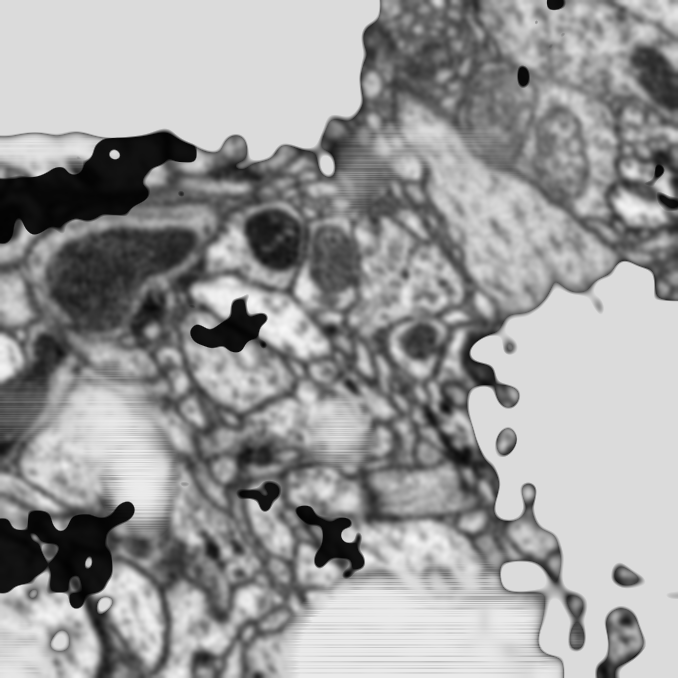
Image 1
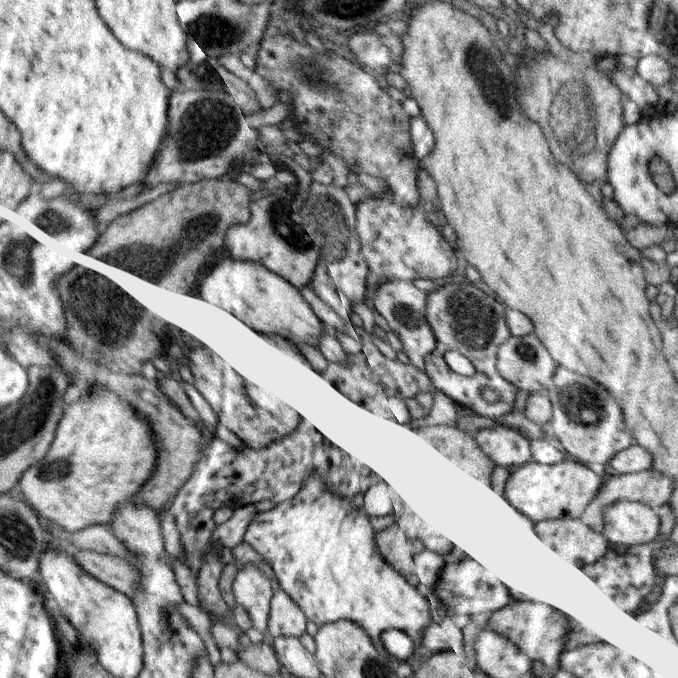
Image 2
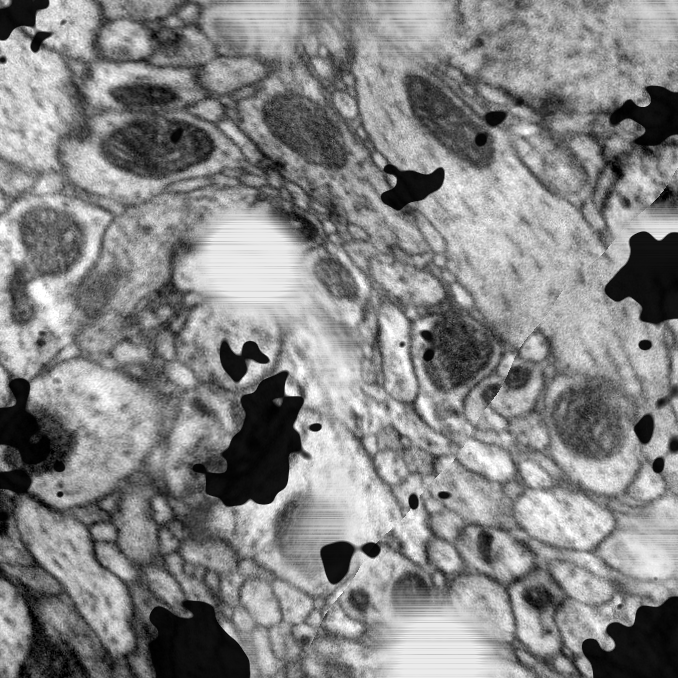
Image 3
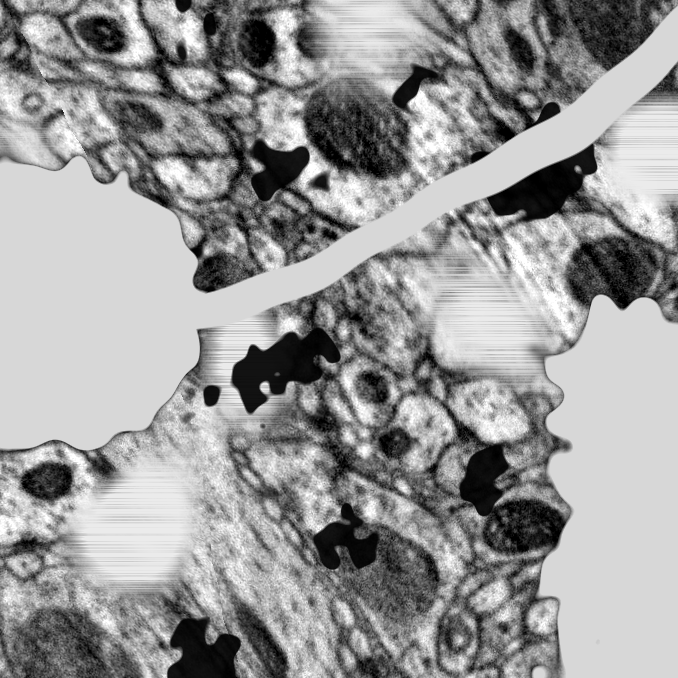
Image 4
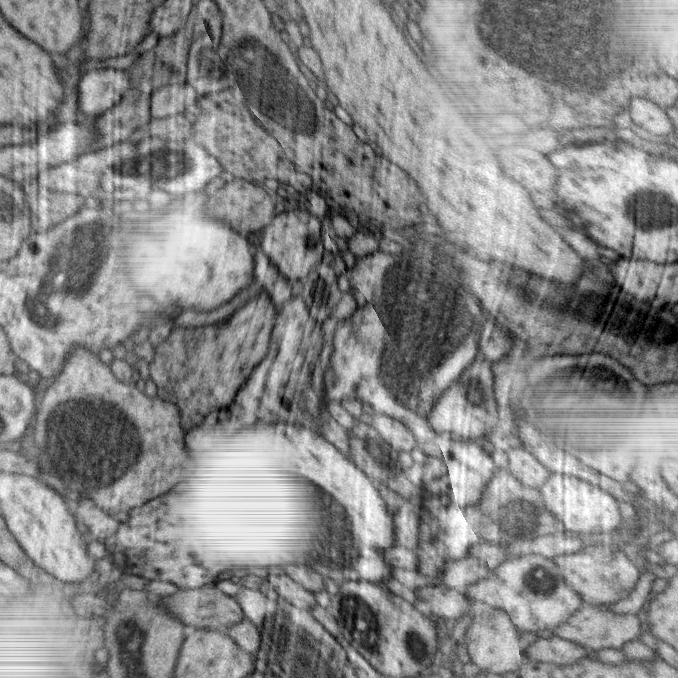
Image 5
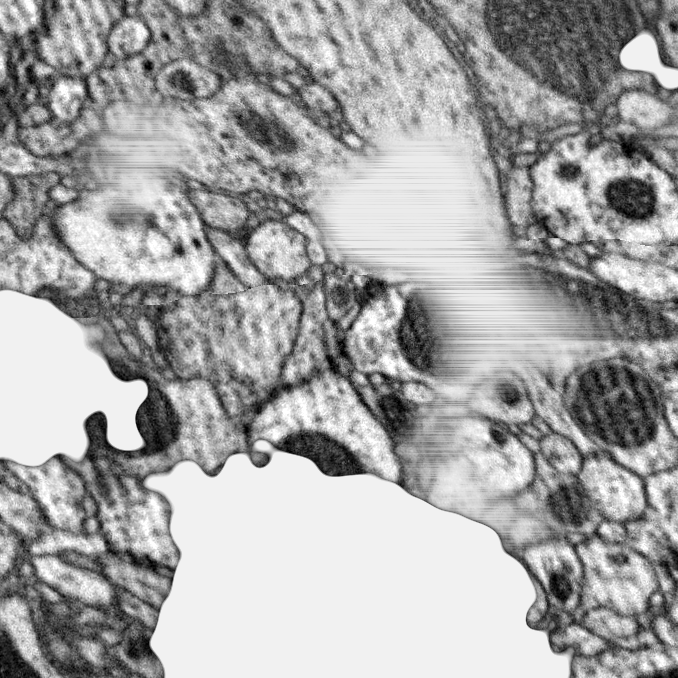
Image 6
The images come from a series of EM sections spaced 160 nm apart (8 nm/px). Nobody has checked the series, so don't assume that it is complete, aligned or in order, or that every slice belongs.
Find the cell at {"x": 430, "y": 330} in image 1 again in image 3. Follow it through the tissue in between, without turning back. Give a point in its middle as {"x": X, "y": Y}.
{"x": 398, "y": 379}

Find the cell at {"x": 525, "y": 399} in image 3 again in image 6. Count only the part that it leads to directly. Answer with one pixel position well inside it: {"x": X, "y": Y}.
{"x": 504, "y": 399}

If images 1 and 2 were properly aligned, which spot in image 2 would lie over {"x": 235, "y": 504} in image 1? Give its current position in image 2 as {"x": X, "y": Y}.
{"x": 233, "y": 544}

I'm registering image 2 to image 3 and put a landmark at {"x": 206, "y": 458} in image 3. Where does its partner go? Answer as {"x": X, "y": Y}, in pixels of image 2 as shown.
{"x": 209, "y": 488}

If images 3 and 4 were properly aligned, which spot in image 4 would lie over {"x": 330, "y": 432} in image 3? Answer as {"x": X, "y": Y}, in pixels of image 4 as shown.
{"x": 346, "y": 204}

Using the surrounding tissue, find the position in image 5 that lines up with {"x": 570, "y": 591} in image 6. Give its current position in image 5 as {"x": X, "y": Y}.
{"x": 538, "y": 602}

